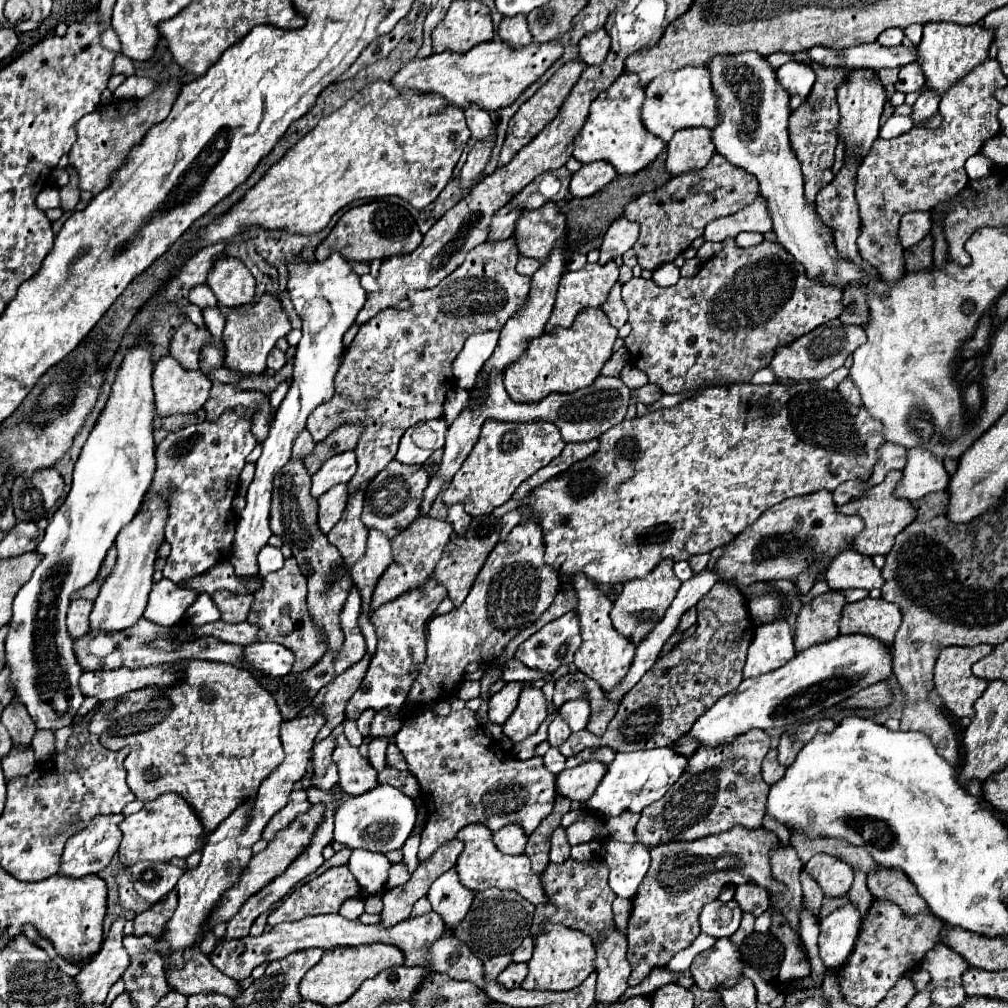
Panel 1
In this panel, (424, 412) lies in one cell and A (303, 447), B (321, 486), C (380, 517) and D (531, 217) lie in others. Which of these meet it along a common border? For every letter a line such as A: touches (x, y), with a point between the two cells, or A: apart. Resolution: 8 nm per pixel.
A: touches (310, 435)
B: touches (356, 464)
C: touches (380, 470)
D: touches (516, 246)

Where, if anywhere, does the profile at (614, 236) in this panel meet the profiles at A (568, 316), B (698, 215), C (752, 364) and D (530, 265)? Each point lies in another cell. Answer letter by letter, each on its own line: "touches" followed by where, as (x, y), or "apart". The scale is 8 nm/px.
A: touches (605, 262)
B: touches (638, 226)
C: apart
D: apart

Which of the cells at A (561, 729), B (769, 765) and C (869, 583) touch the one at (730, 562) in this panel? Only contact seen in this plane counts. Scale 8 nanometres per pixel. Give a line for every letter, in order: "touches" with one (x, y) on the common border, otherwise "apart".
A: apart
B: apart
C: touches (834, 558)

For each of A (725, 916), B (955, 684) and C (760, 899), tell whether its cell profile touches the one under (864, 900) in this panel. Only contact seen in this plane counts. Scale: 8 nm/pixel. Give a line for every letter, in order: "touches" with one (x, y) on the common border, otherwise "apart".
A: apart
B: apart
C: apart

